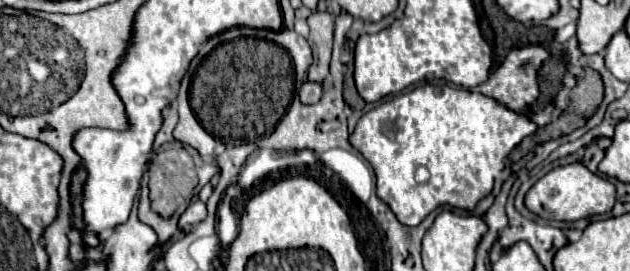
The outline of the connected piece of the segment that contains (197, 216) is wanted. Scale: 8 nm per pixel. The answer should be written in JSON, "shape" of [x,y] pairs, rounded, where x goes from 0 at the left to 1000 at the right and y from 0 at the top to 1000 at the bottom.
{"shape":[[[308,738],[308,745],[295,768],[295,782],[286,797],[283,834],[289,841],[289,834],[298,834],[298,827],[314,827],[314,819],[321,819],[324,804],[327,804],[327,753],[317,745],[317,738]]]}

